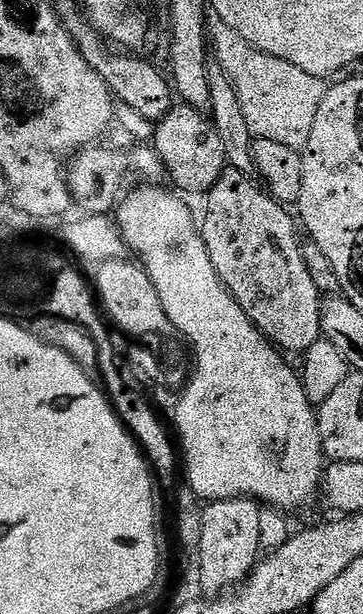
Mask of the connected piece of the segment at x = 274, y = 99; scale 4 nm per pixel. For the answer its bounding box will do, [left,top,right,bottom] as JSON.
[208,21,327,148]

